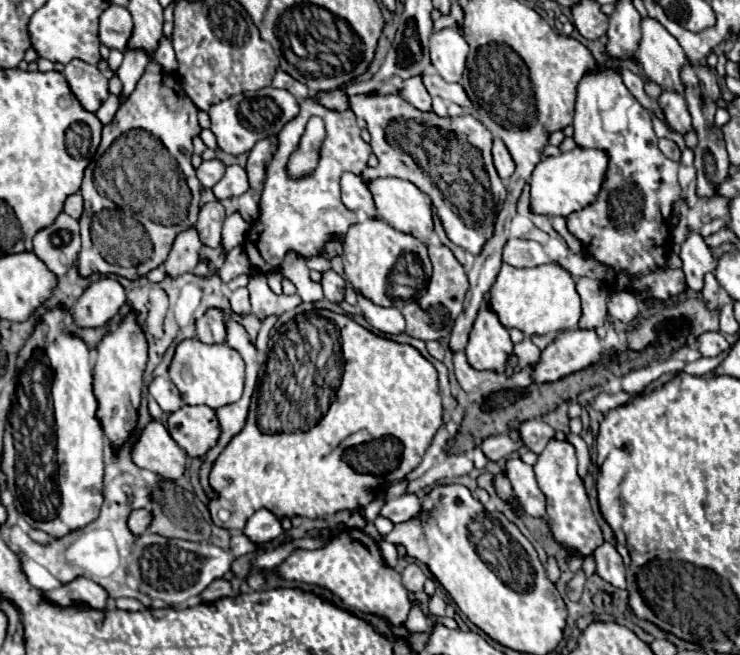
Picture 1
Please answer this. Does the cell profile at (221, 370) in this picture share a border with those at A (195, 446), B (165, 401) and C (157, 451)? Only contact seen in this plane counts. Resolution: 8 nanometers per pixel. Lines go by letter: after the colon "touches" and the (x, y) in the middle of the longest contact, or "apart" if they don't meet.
A: touches (199, 404)
B: touches (176, 388)
C: apart

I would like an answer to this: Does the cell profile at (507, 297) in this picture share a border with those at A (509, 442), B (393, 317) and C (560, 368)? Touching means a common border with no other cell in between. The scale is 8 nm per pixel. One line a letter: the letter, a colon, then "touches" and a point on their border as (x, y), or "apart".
A: apart
B: apart
C: touches (566, 329)

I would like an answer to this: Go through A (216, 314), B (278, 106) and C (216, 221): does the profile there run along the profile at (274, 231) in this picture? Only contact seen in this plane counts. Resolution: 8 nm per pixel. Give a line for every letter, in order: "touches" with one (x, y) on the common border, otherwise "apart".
A: apart
B: touches (291, 120)
C: apart

